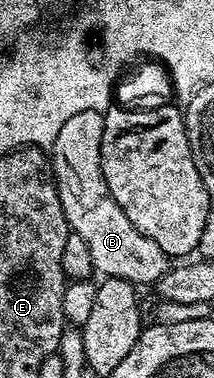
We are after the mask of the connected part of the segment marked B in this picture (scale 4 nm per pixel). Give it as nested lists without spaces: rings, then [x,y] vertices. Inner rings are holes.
[[[81,110],[81,114],[73,114],[73,118],[61,126],[55,143],[49,148],[51,175],[55,178],[67,224],[74,235],[85,238],[85,246],[89,246],[89,255],[93,257],[95,272],[103,278],[127,280],[136,286],[151,286],[173,264],[161,246],[153,242],[153,238],[145,238],[145,234],[141,234],[137,226],[125,218],[125,210],[121,210],[113,194],[109,194],[109,186],[101,170],[103,118],[102,112]]]

